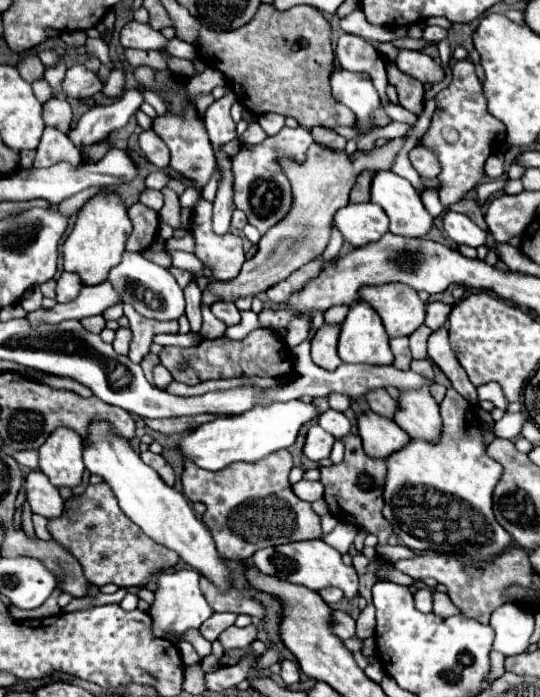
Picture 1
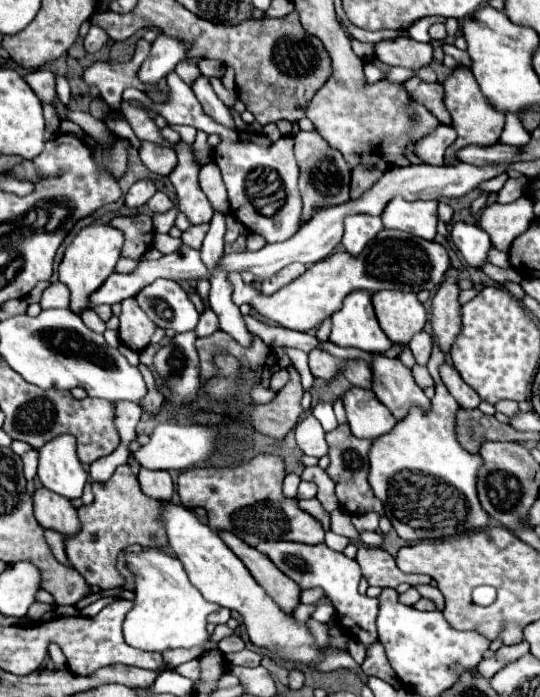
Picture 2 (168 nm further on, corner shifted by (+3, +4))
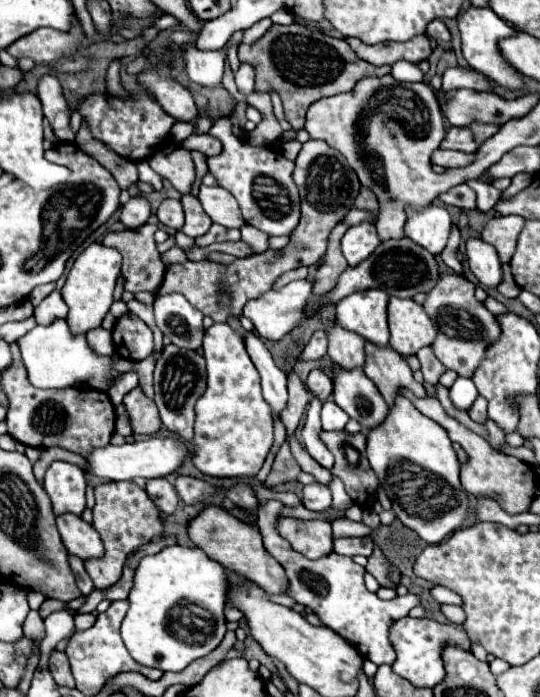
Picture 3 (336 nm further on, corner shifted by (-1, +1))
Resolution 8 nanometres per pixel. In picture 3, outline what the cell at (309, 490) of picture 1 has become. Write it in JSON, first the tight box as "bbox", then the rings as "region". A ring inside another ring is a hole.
{"bbox":[303,484,331,510],"region":[[[309,484],[303,488],[303,506],[309,510],[331,508],[331,492],[323,484]]]}

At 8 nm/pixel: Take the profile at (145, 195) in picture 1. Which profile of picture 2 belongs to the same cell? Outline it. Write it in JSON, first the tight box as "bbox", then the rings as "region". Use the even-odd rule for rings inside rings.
{"bbox":[147,191,173,213],"region":[[[157,191],[157,193],[149,199],[147,207],[149,207],[153,213],[167,213],[167,211],[173,207],[173,201],[169,199],[169,195],[167,195],[167,193]]]}

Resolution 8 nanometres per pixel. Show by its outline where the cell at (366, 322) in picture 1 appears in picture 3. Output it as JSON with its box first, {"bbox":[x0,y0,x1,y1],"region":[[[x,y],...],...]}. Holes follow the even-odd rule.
{"bbox":[335,290,389,346],"region":[[[365,290],[353,292],[345,300],[337,302],[335,324],[343,330],[351,330],[363,336],[375,346],[389,346],[389,328],[387,328],[387,300],[389,296],[383,290]]]}

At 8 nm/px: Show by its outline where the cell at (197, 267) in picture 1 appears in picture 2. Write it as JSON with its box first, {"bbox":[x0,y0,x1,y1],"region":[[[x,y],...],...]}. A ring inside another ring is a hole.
{"bbox":[153,233,181,255],"region":[[[157,233],[155,235],[155,241],[153,241],[153,247],[159,249],[161,253],[165,253],[165,255],[177,251],[177,245],[181,245],[181,239],[173,239],[173,237],[161,235],[161,233]]]}

